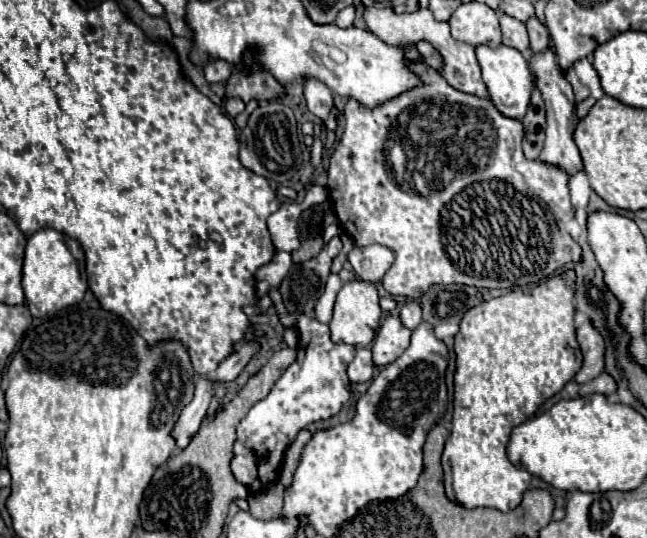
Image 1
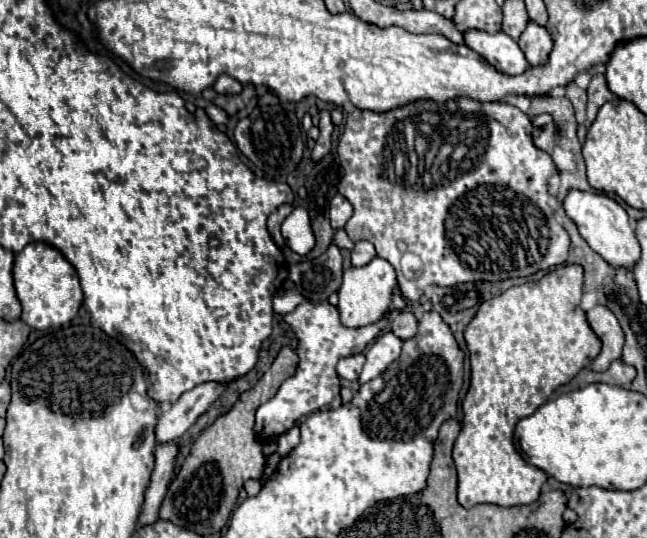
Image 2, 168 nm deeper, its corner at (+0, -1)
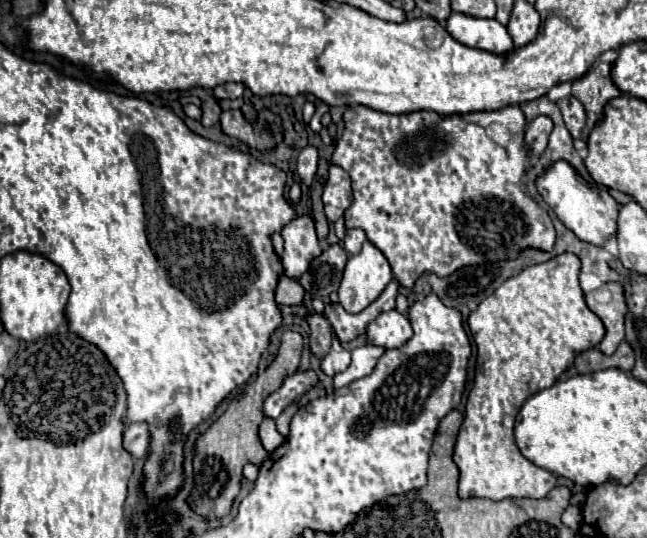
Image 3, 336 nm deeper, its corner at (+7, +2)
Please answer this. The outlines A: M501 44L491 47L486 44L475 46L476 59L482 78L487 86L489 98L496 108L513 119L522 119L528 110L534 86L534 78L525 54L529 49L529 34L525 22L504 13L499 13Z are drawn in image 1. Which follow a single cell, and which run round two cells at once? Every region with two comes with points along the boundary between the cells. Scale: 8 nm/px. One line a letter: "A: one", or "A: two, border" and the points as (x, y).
A: two, border (501, 44), (504, 43), (515, 47), (524, 55)

